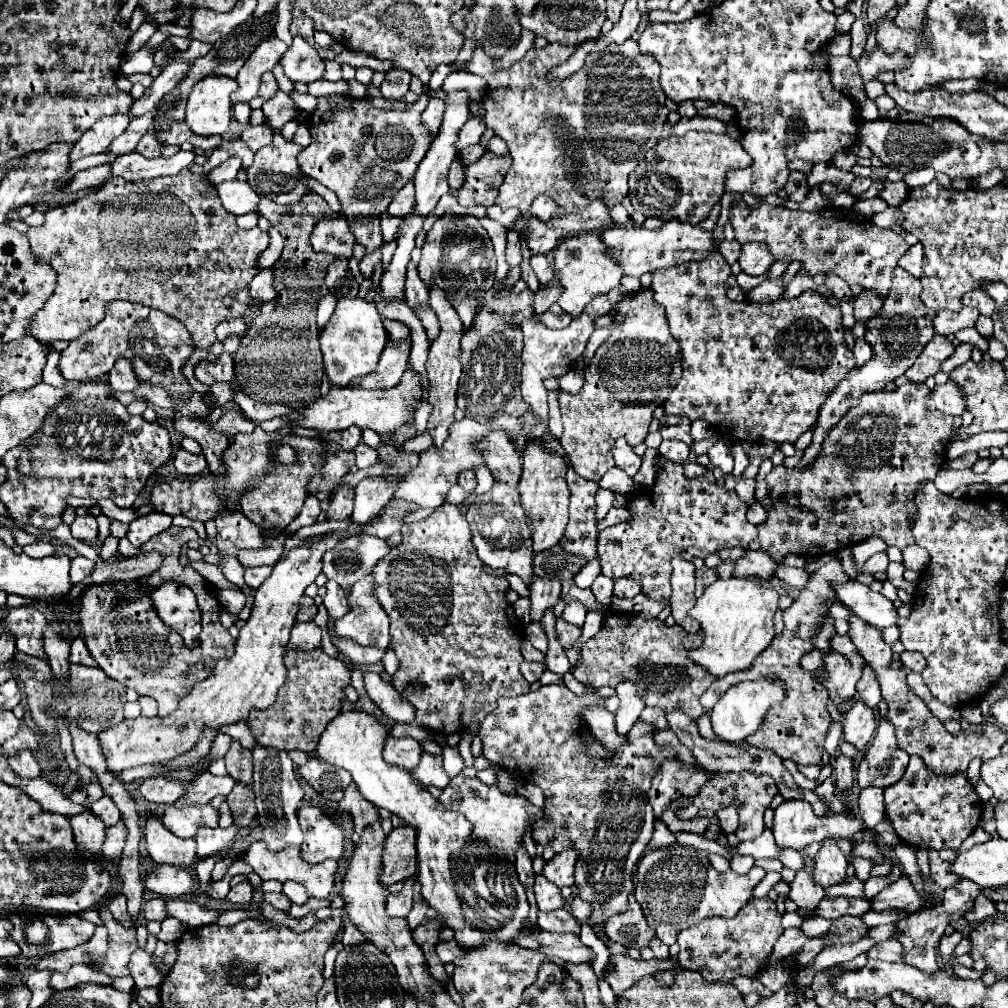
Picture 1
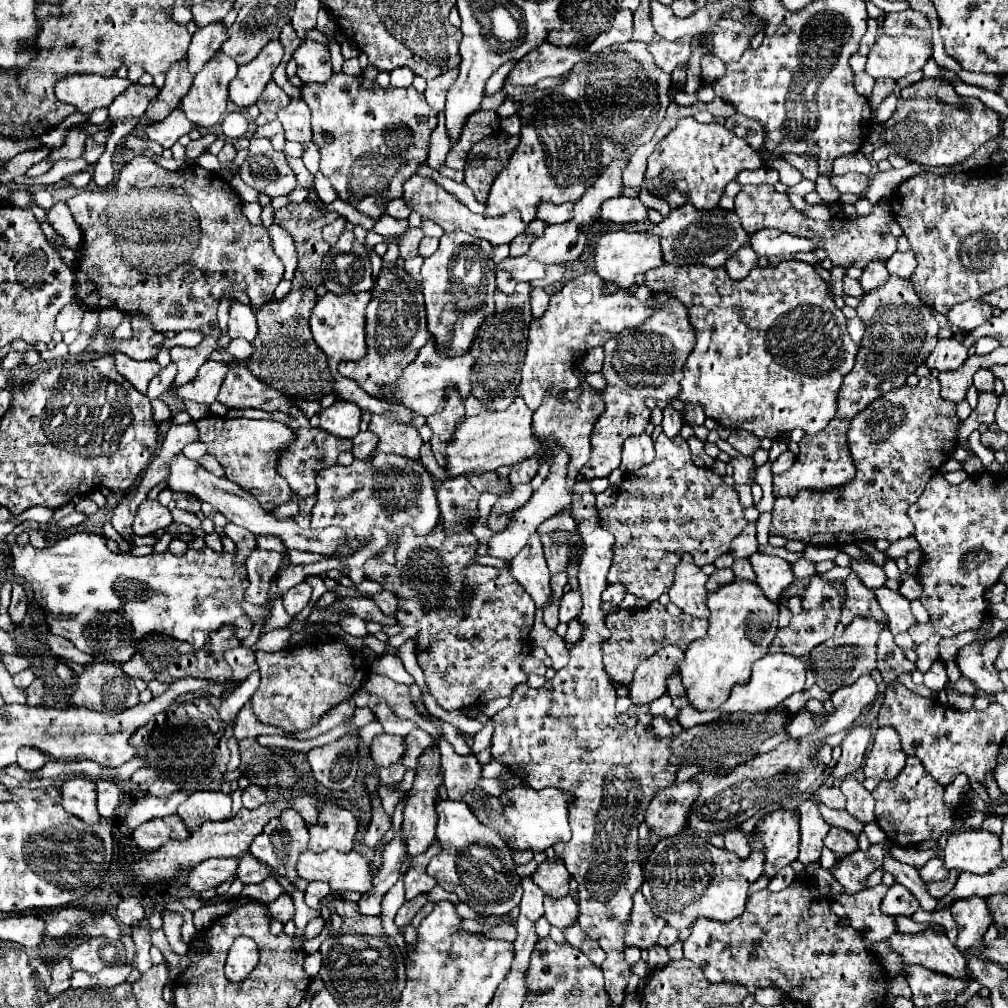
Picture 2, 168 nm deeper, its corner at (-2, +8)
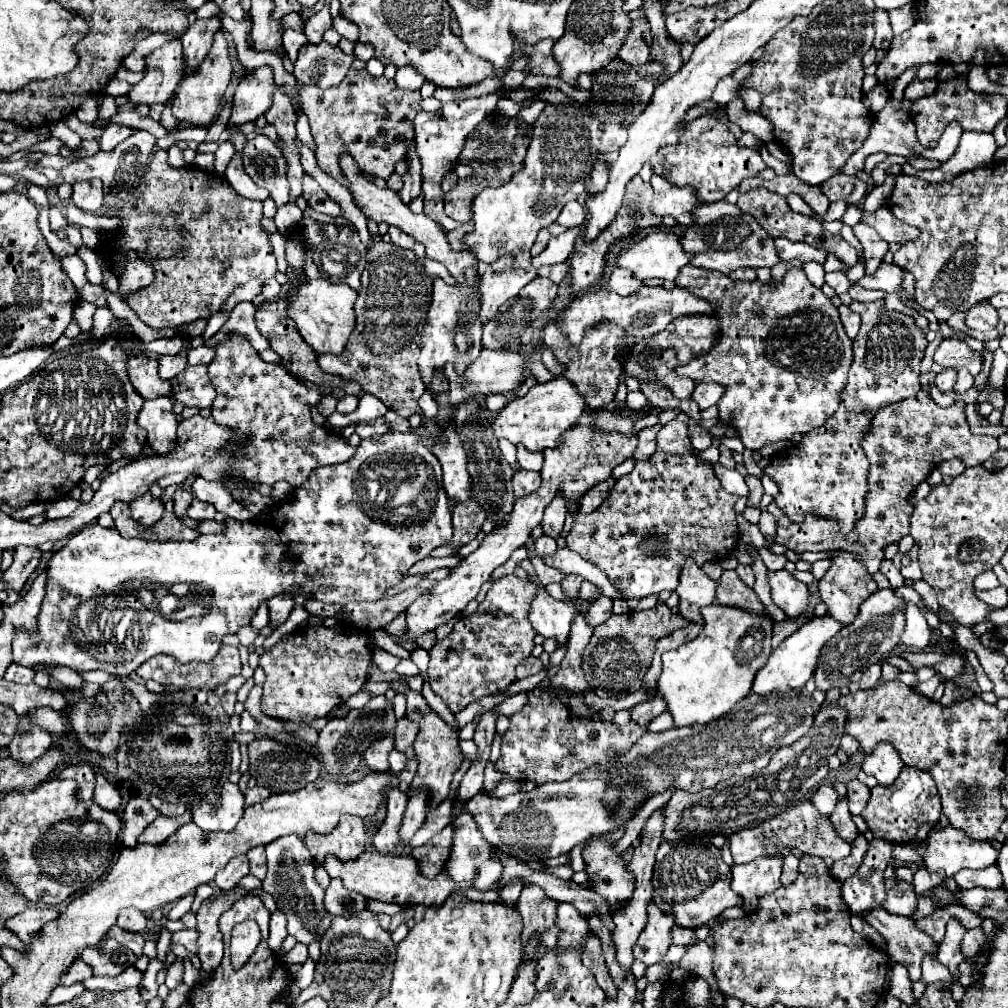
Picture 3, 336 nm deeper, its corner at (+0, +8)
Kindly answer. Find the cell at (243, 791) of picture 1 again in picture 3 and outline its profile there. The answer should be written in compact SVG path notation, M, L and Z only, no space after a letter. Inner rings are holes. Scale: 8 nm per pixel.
M260 786L248 788L248 790L244 792L246 806L252 806L252 804L256 804L256 802L264 802L268 796L270 796L270 790L266 790L266 788L260 788Z

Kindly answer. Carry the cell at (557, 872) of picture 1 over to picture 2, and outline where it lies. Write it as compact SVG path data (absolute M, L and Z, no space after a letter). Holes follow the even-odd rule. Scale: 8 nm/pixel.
M544 860L536 872L532 874L532 880L540 886L540 890L550 896L550 898L564 898L568 894L568 882L570 882L570 872L566 870L566 866L562 864L562 860L556 862L548 862Z

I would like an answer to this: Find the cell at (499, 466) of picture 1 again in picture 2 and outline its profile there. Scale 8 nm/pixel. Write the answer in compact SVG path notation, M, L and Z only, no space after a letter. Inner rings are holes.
M530 458L526 462L520 462L520 464L514 464L512 466L512 472L510 472L510 482L516 486L516 484L524 484L524 482L530 482L536 474L538 474L538 466L540 462L536 458Z

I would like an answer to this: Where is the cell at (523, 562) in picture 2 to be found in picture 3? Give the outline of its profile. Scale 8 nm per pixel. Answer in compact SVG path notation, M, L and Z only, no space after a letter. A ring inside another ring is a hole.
M528 578L528 582L536 586L536 598L532 598L530 606L530 622L534 630L544 638L556 638L558 644L564 644L578 608L552 598L542 584L534 582L534 578Z

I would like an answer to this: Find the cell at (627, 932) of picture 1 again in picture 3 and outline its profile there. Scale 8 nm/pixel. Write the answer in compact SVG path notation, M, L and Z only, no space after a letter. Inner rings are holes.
M656 904L648 906L648 926L644 926L636 946L632 948L634 958L642 960L646 966L660 962L670 946L672 924L672 914L662 914Z

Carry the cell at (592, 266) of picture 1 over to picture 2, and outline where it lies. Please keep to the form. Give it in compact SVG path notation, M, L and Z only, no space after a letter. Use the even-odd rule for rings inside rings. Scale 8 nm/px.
M606 232L598 236L596 248L594 248L594 272L608 284L618 286L632 286L636 284L636 276L644 274L652 268L662 266L662 248L660 238L646 232Z

